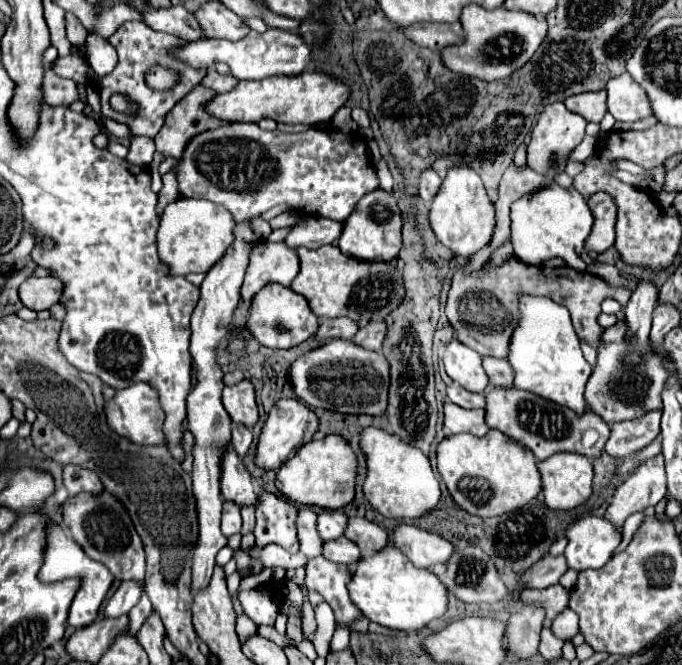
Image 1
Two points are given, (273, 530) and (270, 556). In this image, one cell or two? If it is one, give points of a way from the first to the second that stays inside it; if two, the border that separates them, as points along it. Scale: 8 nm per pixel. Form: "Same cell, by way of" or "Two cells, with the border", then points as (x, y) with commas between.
Two cells, with the border (254, 547), (259, 551), (269, 544), (277, 543), (290, 553), (300, 551)

